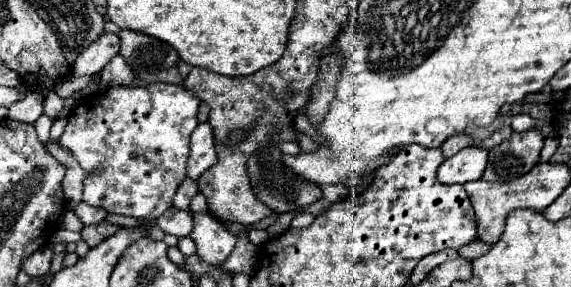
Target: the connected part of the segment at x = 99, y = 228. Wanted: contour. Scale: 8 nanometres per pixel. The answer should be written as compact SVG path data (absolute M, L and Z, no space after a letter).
M100 222L100 224L92 224L92 226L86 226L82 230L82 238L88 242L90 248L102 244L106 238L114 236L116 232L120 230L120 226L116 224L110 224L110 222Z

